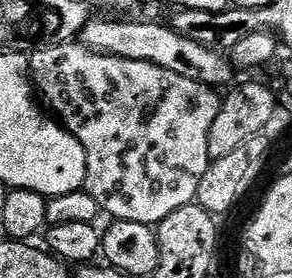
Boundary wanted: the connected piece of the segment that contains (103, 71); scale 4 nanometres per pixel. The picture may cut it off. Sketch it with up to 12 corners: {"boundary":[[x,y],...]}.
{"boundary":[[77,40],[32,51],[83,189],[156,227],[196,199],[222,95]]}

